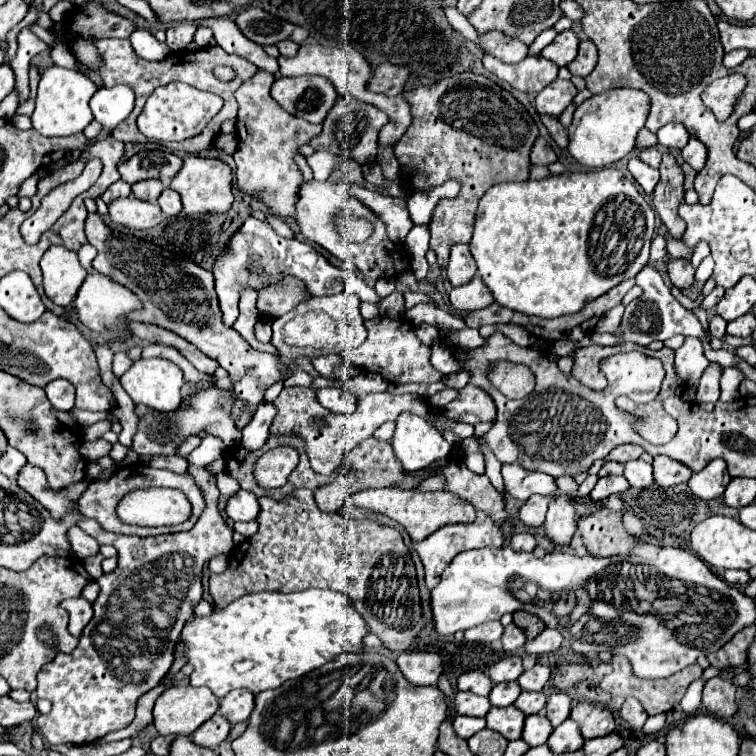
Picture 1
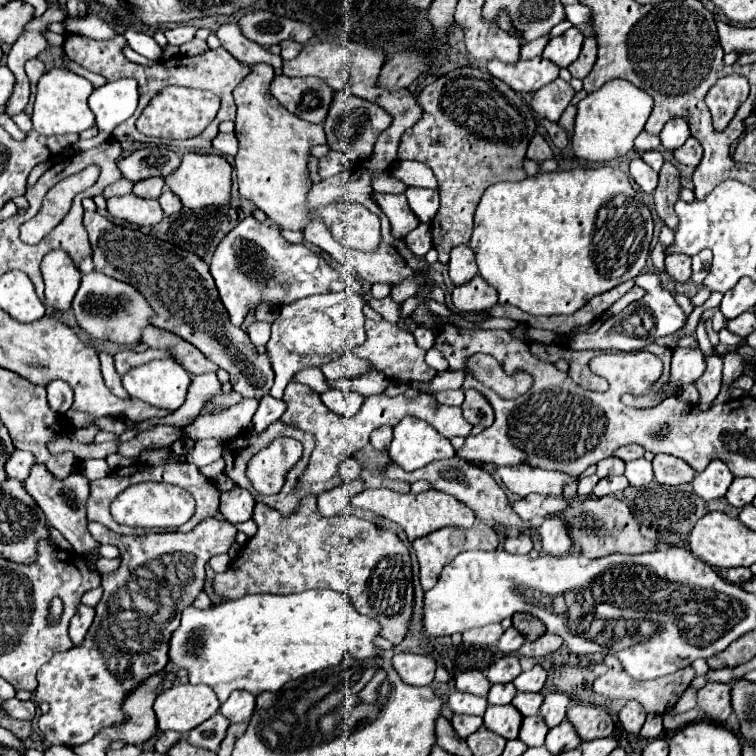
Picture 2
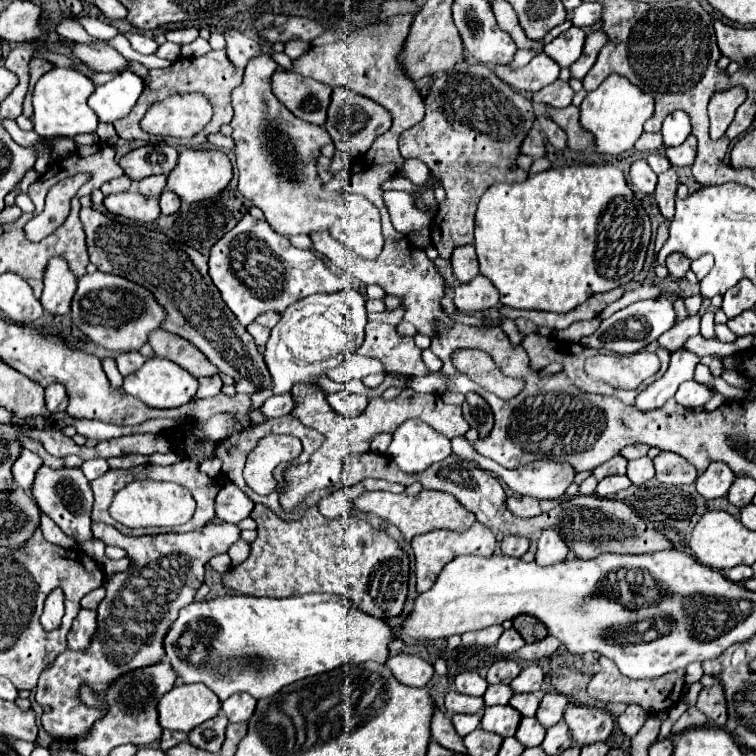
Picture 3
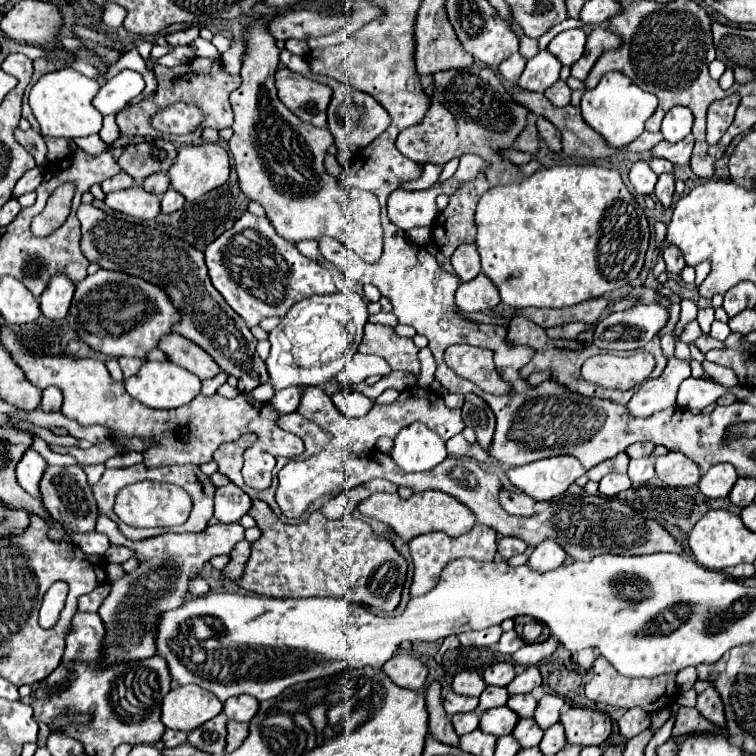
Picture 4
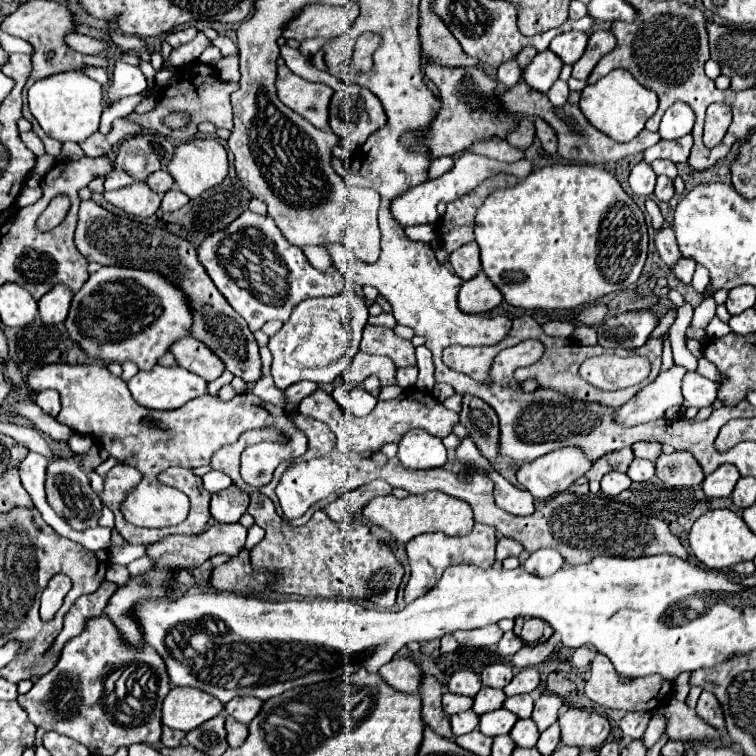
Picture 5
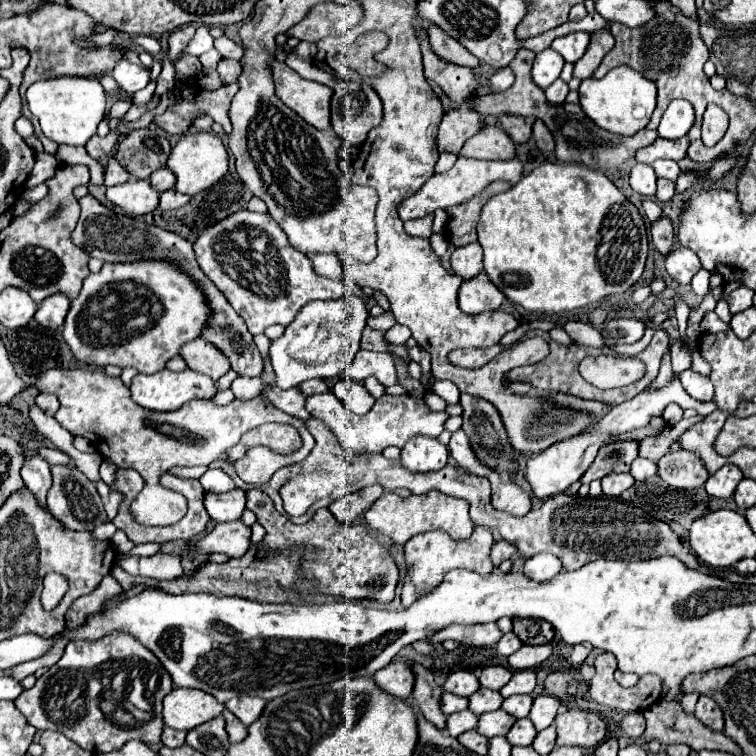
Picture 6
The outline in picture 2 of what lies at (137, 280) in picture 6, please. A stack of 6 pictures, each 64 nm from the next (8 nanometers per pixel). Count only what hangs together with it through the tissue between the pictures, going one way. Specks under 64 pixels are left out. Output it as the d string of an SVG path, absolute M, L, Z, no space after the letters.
M100 272L82 276L80 288L72 302L72 310L78 326L86 330L94 340L114 342L120 346L138 344L142 340L142 330L150 326L150 320L156 314L148 300L132 284L104 276Z

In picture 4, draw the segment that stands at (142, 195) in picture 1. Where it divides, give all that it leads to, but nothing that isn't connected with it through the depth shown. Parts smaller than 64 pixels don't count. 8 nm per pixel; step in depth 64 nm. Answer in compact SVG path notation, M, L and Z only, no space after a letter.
M158 172L158 174L152 174L144 180L144 188L148 192L154 192L154 194L164 194L168 188L170 188L170 178L164 174L164 172Z

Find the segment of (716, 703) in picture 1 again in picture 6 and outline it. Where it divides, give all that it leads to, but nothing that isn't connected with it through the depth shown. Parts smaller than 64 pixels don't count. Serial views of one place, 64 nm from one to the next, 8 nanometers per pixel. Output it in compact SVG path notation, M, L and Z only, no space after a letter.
M700 696L700 698L698 698L694 716L696 716L702 724L706 724L708 728L712 728L712 730L716 730L716 732L722 732L722 728L724 728L722 710L720 710L720 706L718 706L712 698L708 698L708 696Z

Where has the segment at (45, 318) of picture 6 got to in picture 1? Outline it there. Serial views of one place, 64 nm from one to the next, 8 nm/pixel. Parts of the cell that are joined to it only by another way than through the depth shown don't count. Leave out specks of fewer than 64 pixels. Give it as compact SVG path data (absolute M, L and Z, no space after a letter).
M52 246L42 256L40 268L44 274L46 296L54 304L68 308L86 276L84 268L78 262L76 252L64 246Z

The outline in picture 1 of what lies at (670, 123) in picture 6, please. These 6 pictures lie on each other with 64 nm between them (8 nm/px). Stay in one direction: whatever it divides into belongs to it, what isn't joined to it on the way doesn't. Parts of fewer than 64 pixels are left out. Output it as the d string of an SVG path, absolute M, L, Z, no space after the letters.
M666 124L656 132L656 136L658 136L658 142L668 150L684 148L684 144L688 144L688 138L690 138L684 124Z

